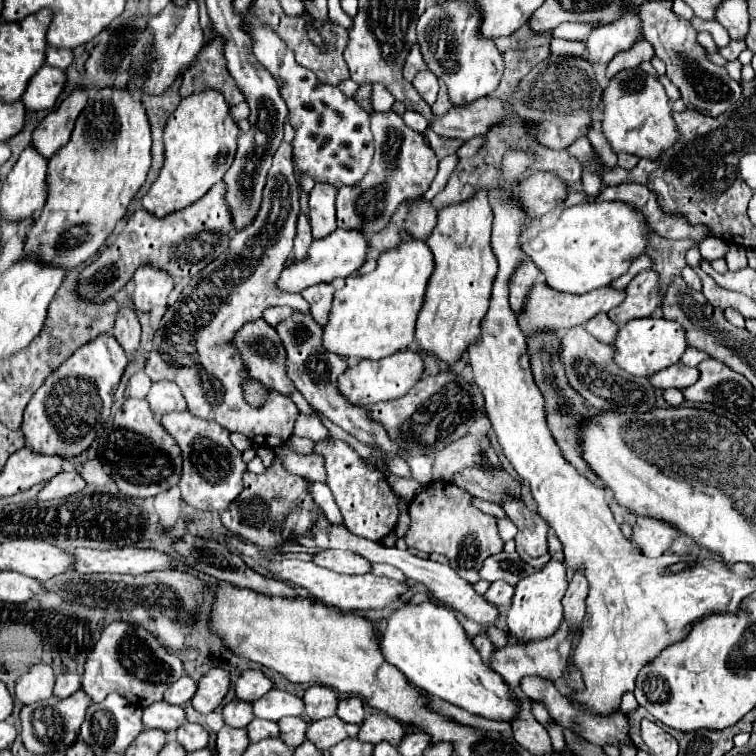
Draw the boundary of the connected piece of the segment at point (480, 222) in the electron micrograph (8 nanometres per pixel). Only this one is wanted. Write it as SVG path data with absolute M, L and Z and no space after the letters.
M478 189L478 193L474 193L470 199L442 207L442 213L438 213L438 225L434 227L432 235L426 239L434 255L436 269L434 269L434 277L430 277L430 291L426 291L426 305L418 315L416 339L422 351L434 353L448 363L456 361L466 351L466 347L480 337L478 327L490 305L490 289L498 271L496 257L490 249L490 227L492 227L492 209L488 205L486 191Z

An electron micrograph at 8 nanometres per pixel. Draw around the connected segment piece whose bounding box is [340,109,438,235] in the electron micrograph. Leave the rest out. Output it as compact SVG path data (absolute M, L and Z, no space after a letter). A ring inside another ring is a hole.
M392 109L370 113L370 129L376 151L368 173L360 183L352 187L340 187L340 197L348 197L348 229L358 229L366 235L382 229L402 201L422 197L438 169L438 157L424 141L422 133L406 127L402 117Z

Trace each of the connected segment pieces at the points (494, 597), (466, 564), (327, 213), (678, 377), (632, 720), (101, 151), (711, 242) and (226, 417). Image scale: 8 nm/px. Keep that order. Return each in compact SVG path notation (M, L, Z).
M494 581L484 595L488 597L488 601L494 601L500 607L508 607L510 599L514 595L514 587L506 585L506 581Z
M432 481L410 501L410 527L406 531L406 545L420 553L442 553L448 557L452 569L470 583L476 583L478 569L488 555L500 553L504 543L498 535L496 519L472 505L472 495L454 483Z
M316 183L310 191L310 225L314 239L322 239L336 229L336 191L330 183Z
M678 363L674 367L666 367L662 371L658 371L656 375L652 375L652 385L656 389L686 389L690 385L694 385L700 377L700 371L696 367L686 367L684 363Z
M638 707L638 709L634 709L634 711L630 711L626 715L628 723L630 723L630 737L632 737L636 747L642 747L642 739L640 739L640 721L642 721L642 715L646 715L644 707Z
M100 89L100 103L86 105L76 121L72 139L48 161L48 199L44 211L34 221L34 229L28 233L24 255L38 253L42 261L52 261L54 265L62 265L66 269L74 269L76 265L90 259L104 245L116 223L126 215L130 199L144 185L146 173L150 169L150 147L150 123L144 105L140 101L134 101L128 89Z
M708 237L708 241L700 243L700 253L702 257L718 257L718 253L726 253L730 249L730 245L718 237Z
M282 141L278 151L274 153L274 161L268 171L264 193L262 193L262 205L260 205L260 211L256 213L254 221L248 227L244 227L242 231L238 231L230 239L230 249L226 253L222 253L222 257L218 257L210 265L206 265L206 269L196 273L190 279L190 283L184 287L184 291L180 293L180 299L172 307L166 309L166 313L160 321L160 329L154 333L152 351L150 351L150 357L144 367L146 375L154 383L164 381L164 379L176 383L182 389L182 395L184 395L192 415L216 421L224 429L238 431L238 433L246 435L258 447L268 447L268 449L278 447L292 435L292 429L294 429L294 423L296 423L300 411L288 397L274 393L274 391L270 391L270 397L264 403L264 409L254 409L244 401L242 387L240 387L244 367L242 367L240 351L234 347L232 341L234 341L236 331L240 331L248 321L256 321L258 317L262 317L262 311L266 307L288 305L288 307L300 309L304 313L310 313L310 305L306 299L300 297L300 293L286 293L286 291L278 289L278 285L276 285L278 277L284 269L284 261L292 255L292 241L294 241L296 219L298 219L298 211L300 211L298 183L292 173L290 155L292 155L292 145Z

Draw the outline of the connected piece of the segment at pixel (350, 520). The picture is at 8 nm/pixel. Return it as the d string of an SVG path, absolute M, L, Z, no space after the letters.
M338 439L316 443L314 451L326 457L328 471L326 485L332 489L334 499L344 515L344 527L350 529L354 535L372 541L382 541L388 533L392 533L400 513L398 513L398 495L390 489L386 477L376 469L364 467L358 453Z

